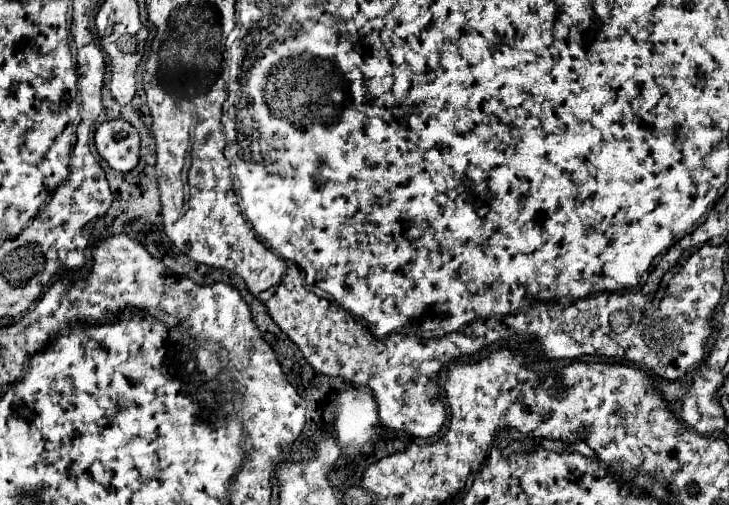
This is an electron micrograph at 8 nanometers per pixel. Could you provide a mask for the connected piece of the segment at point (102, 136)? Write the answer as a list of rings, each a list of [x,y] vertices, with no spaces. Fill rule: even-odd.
[[[125,120],[103,122],[95,132],[101,158],[119,172],[131,172],[139,164],[139,132]]]

